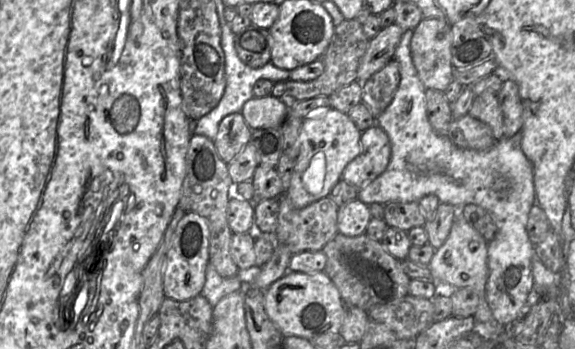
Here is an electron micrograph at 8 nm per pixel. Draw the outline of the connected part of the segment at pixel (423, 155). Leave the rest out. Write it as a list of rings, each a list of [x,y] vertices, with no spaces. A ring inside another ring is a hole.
[[[413,30],[403,32],[394,54],[399,63],[401,79],[392,102],[377,117],[376,124],[388,135],[391,143],[391,158],[386,170],[358,189],[357,199],[366,203],[419,202],[429,194],[436,195],[440,202],[458,210],[467,204],[476,204],[485,209],[497,226],[495,237],[488,241],[488,280],[485,286],[488,306],[495,320],[503,326],[512,326],[529,312],[528,297],[533,288],[532,261],[535,246],[529,240],[526,224],[531,207],[536,203],[533,167],[522,151],[522,130],[505,137],[485,150],[464,149],[456,146],[445,135],[440,135],[431,126],[427,117],[426,87],[420,80],[411,57]]]

